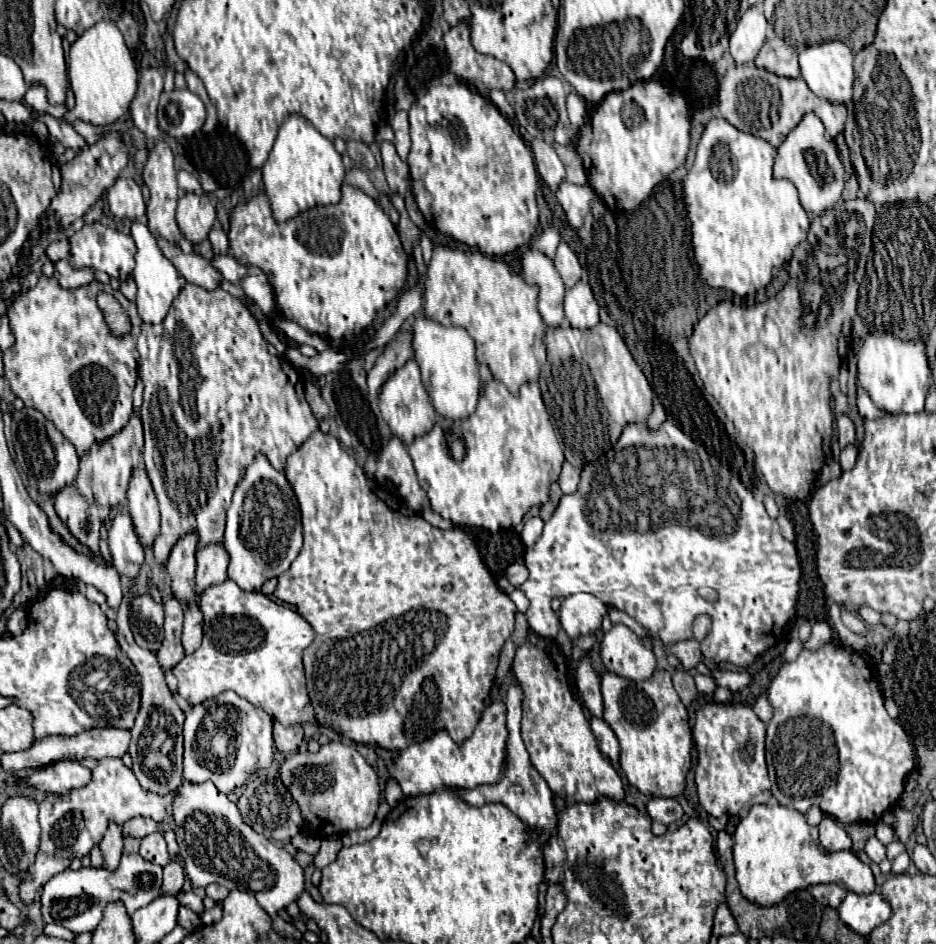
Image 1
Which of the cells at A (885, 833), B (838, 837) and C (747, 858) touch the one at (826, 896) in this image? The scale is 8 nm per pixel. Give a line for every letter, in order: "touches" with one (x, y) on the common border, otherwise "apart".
A: apart
B: apart
C: touches (831, 883)

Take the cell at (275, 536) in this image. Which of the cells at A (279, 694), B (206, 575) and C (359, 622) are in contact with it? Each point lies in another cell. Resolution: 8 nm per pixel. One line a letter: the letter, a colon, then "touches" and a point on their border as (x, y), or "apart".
A: touches (241, 587)
B: touches (229, 559)
C: touches (301, 528)

